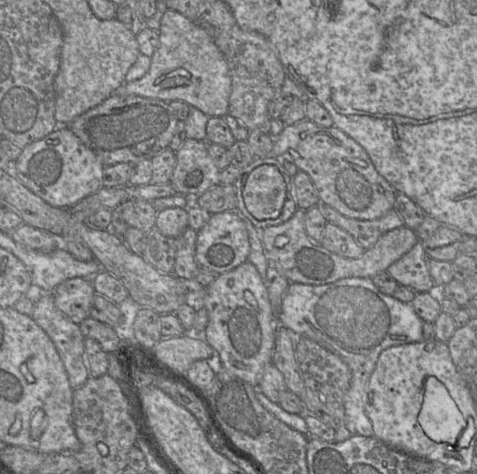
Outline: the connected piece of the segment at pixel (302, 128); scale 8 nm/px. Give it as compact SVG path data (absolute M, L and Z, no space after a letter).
M307 118L286 125L274 139L272 155L289 155L299 170L306 172L319 196L319 203L336 209L342 215L358 220L374 220L394 209L397 191L381 176L366 150L335 126L322 127Z

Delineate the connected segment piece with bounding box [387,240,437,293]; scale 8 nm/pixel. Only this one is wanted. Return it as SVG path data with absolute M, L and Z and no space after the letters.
M422 240L391 264L387 272L396 280L398 285L406 286L420 292L436 292L436 286L429 273L428 256L423 248Z

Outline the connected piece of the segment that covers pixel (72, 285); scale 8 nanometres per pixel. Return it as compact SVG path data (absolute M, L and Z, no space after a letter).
M91 278L65 280L52 292L56 307L76 324L89 317L96 294Z

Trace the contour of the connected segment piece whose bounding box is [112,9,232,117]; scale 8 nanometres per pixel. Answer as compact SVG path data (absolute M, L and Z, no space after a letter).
M168 9L161 18L159 46L151 56L148 72L140 79L125 82L112 95L137 95L164 101L184 101L209 117L228 114L231 76L226 58L206 29L176 10Z

